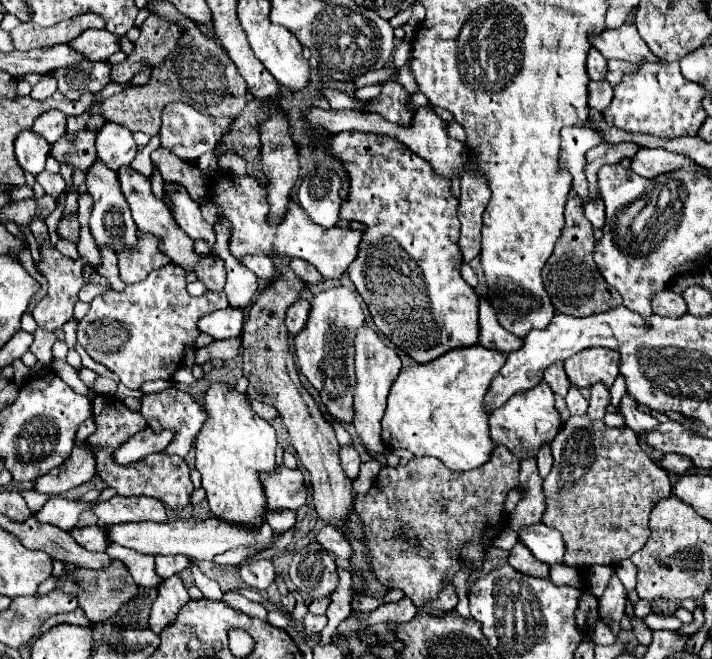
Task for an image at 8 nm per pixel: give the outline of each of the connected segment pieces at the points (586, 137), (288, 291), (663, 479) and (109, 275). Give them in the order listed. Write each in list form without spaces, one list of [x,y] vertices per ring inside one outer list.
[[[589,122],[583,128],[563,128],[561,130],[561,154],[559,162],[563,168],[567,168],[573,176],[573,188],[575,192],[587,202],[587,180],[583,174],[585,168],[585,154],[601,144],[603,138],[597,130],[589,126]]]
[[[277,258],[275,266],[281,270],[281,276],[269,284],[265,292],[261,292],[255,304],[249,310],[249,318],[243,324],[241,344],[243,344],[243,374],[249,380],[247,394],[255,400],[271,404],[283,418],[283,424],[289,430],[291,444],[297,450],[301,464],[311,474],[313,502],[317,514],[325,518],[327,524],[341,528],[345,534],[345,524],[349,512],[353,510],[353,492],[351,480],[339,466],[339,442],[335,438],[333,426],[323,418],[315,400],[307,394],[303,384],[299,382],[299,372],[289,350],[289,332],[285,328],[285,312],[299,298],[303,290],[303,282],[291,272],[287,266],[289,258]]]
[[[571,416],[551,444],[555,452],[553,470],[543,482],[545,512],[543,524],[561,532],[565,542],[565,560],[561,564],[587,570],[595,564],[615,566],[633,556],[649,538],[649,514],[653,506],[671,494],[671,480],[639,445],[636,433],[627,425],[610,427],[603,420],[589,420],[589,416]]]
[[[103,248],[101,252],[103,252],[103,258],[101,258],[101,264],[95,268],[95,270],[97,270],[97,274],[105,276],[105,278],[109,280],[109,286],[111,286],[111,288],[115,288],[115,290],[125,288],[125,284],[123,284],[123,282],[121,282],[121,278],[119,278],[119,270],[117,270],[117,256],[115,256],[115,252],[113,252],[113,250],[109,250],[109,248]]]

